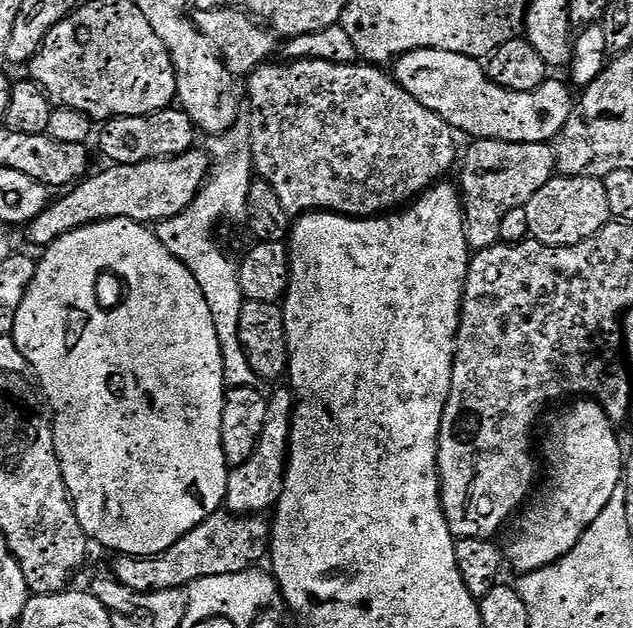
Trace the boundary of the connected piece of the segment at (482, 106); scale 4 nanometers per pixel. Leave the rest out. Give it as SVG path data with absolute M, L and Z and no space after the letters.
M411 50L395 59L395 66L394 77L398 85L406 88L406 92L410 92L410 96L414 96L418 104L442 116L442 120L451 124L453 131L461 135L462 133L469 134L469 139L472 140L489 138L490 140L525 142L526 144L551 143L562 132L566 120L570 120L570 112L574 105L574 90L567 81L559 82L556 76L552 76L530 92L514 92L510 88L502 88L490 81L487 69L477 59L462 56L458 52Z

